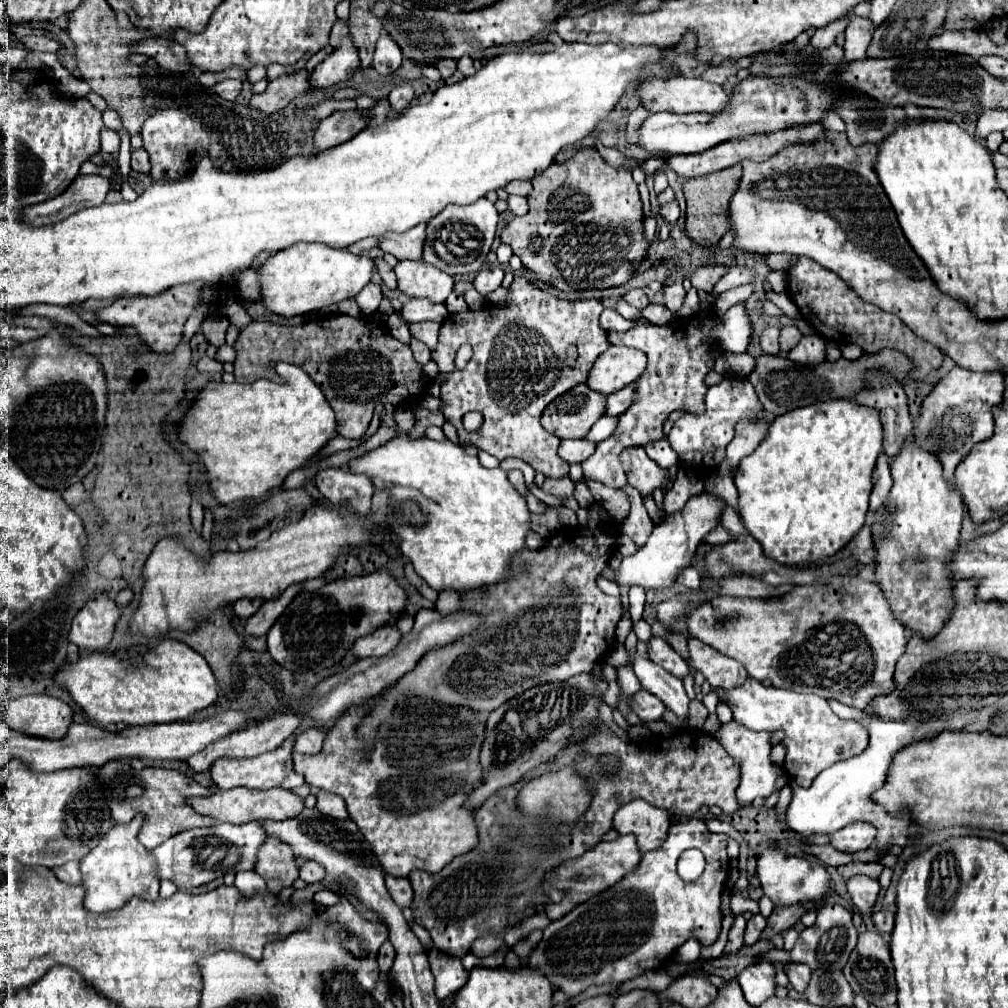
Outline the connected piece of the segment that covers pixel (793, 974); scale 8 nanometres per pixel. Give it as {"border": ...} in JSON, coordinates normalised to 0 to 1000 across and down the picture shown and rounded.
{"border":[[[787,955],[781,963],[781,969],[783,969],[783,975],[787,977],[789,983],[793,985],[799,985],[801,977],[803,977],[803,971],[805,971],[805,961],[801,957],[793,957],[793,955]]]}

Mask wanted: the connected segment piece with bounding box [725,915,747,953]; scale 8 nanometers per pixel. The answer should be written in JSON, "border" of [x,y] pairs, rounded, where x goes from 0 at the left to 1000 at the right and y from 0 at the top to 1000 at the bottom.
{"border":[[[731,908],[729,910],[729,916],[723,924],[723,934],[719,938],[719,945],[727,945],[727,943],[733,943],[737,939],[737,926],[739,926],[739,910],[737,908]]]}

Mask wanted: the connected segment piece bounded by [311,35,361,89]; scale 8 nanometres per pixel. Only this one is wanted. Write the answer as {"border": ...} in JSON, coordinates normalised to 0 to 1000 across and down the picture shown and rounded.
{"border":[[[348,35],[338,37],[336,47],[332,47],[322,61],[318,61],[309,72],[309,84],[322,88],[336,80],[342,80],[356,66],[356,51],[348,41]]]}

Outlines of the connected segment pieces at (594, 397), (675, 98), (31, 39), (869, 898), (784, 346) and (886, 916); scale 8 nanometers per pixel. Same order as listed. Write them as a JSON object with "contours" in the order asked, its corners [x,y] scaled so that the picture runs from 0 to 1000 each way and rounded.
{"contours":[[[[582,380],[570,382],[543,402],[537,422],[557,436],[578,436],[586,422],[598,412],[602,392],[588,390]]],[[[644,76],[632,86],[632,94],[636,102],[642,106],[642,110],[652,112],[652,110],[662,110],[662,112],[717,112],[717,108],[723,104],[725,94],[711,82],[703,82],[699,78],[689,78],[689,76],[668,76],[668,78],[652,78]]],[[[29,35],[25,39],[21,39],[21,43],[25,45],[25,49],[31,47],[31,51],[35,53],[59,53],[61,51],[61,43],[49,37],[39,37],[39,35]]],[[[846,868],[844,872],[840,872],[840,884],[842,884],[850,904],[860,908],[864,904],[864,900],[868,898],[868,894],[870,894],[872,874],[864,872],[860,868]]],[[[781,322],[775,326],[775,336],[773,336],[773,342],[775,342],[775,350],[781,350],[785,348],[795,336],[795,328],[789,324],[789,322]]],[[[874,902],[866,906],[866,918],[872,926],[884,926],[886,924],[886,906],[882,902]]]]}

